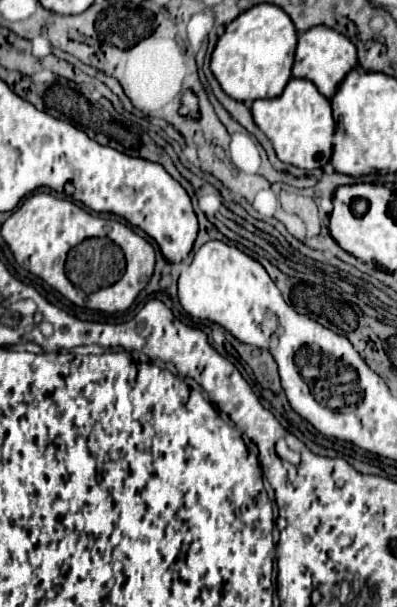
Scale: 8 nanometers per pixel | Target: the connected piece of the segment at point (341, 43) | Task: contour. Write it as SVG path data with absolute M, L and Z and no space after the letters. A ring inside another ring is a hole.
M313 27L299 35L293 77L309 79L311 83L315 83L319 93L323 93L327 99L331 99L337 93L345 75L355 67L357 67L357 49L345 35L339 35L329 27Z

